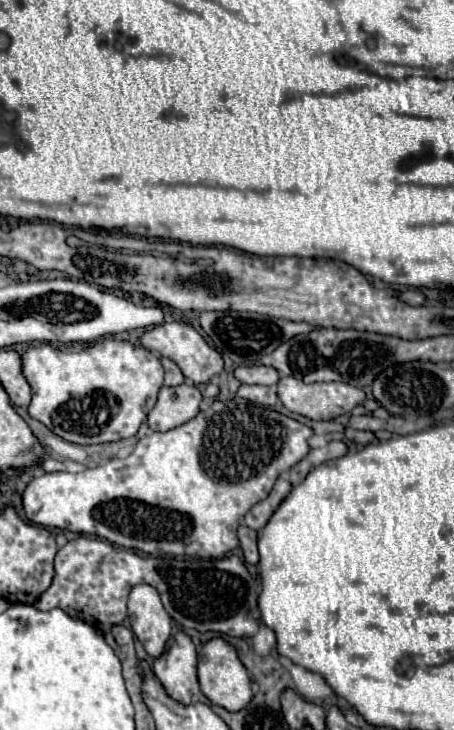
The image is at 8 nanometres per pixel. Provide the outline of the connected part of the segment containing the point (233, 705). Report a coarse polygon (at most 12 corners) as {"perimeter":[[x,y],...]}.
{"perimeter":[[208,641],[198,681],[230,713],[252,699],[252,683],[234,647]]}

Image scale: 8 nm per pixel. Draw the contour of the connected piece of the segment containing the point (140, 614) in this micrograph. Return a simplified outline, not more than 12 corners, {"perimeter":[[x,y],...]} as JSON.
{"perimeter":[[150,585],[128,599],[134,635],[148,657],[162,655],[172,619]]}

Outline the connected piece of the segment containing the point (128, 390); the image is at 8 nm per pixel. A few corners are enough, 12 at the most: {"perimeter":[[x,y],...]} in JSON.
{"perimeter":[[130,341],[24,355],[28,415],[76,445],[134,437],[164,381]]}

